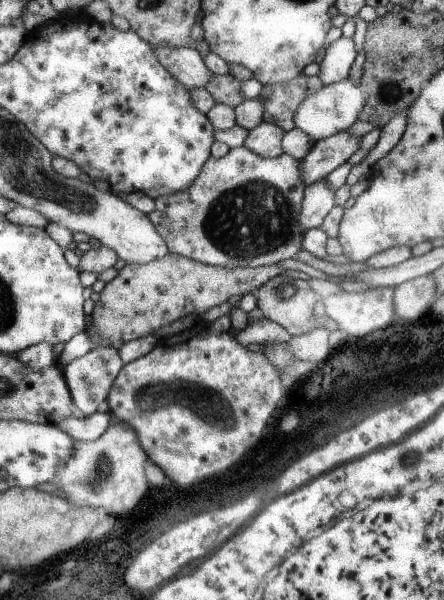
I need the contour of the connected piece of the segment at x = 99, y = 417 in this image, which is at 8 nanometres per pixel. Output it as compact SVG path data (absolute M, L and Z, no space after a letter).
M95 411L89 416L74 414L66 419L61 419L56 425L75 441L87 442L99 438L113 421L113 416L109 412L99 413Z

